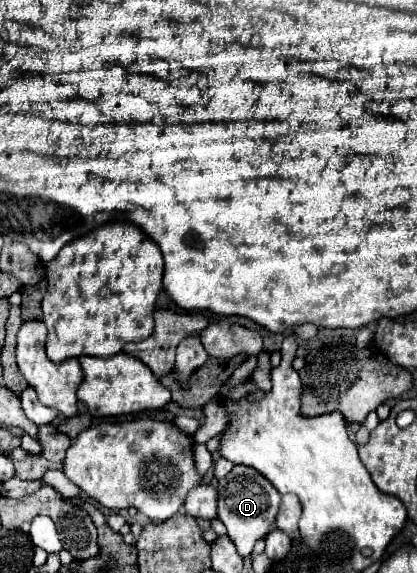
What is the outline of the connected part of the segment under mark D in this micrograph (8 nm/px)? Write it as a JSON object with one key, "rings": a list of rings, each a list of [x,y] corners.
{"rings":[[[234,465],[228,477],[218,483],[218,519],[226,525],[228,537],[242,557],[248,557],[254,549],[254,543],[274,529],[274,517],[278,513],[280,497],[282,495],[270,485],[264,475],[244,465]]]}

